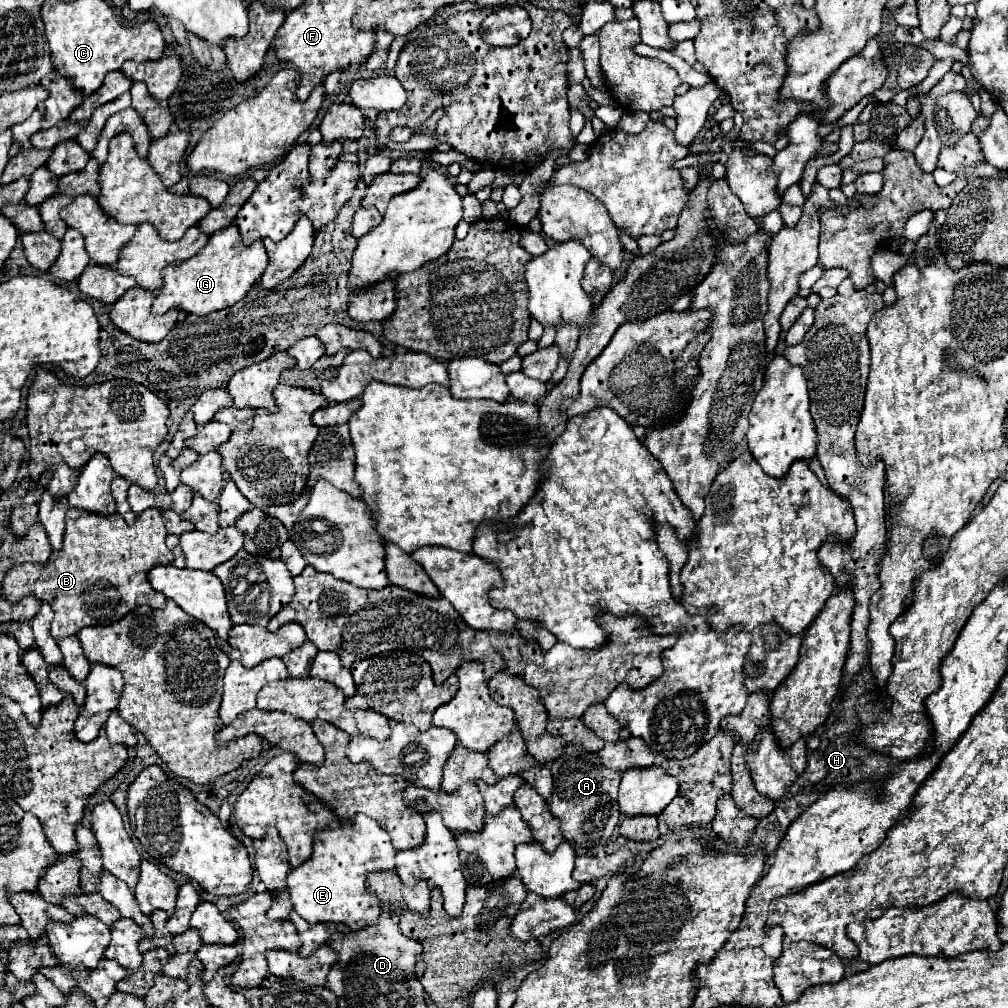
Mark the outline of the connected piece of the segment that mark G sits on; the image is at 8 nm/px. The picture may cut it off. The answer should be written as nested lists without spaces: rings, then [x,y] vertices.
[[[232,223],[212,233],[208,245],[200,253],[196,253],[192,259],[170,263],[162,271],[164,285],[156,293],[156,299],[152,303],[152,313],[162,315],[168,309],[178,307],[194,315],[208,315],[212,311],[232,307],[260,279],[266,265],[268,265],[268,255],[264,251],[262,241],[244,245],[240,239],[240,229]]]

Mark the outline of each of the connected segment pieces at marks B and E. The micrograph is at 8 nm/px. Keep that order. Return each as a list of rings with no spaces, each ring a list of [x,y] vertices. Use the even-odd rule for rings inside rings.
[[[156,507],[142,511],[134,525],[128,525],[118,513],[96,515],[84,509],[68,509],[62,549],[52,551],[48,563],[16,563],[10,567],[4,575],[2,595],[12,603],[18,603],[28,593],[48,601],[54,611],[54,639],[76,635],[86,625],[114,623],[140,603],[160,609],[166,599],[152,591],[146,573],[154,565],[172,563],[174,555],[164,543],[166,535],[168,531]]]
[[[354,815],[338,829],[322,829],[314,835],[314,847],[308,861],[288,873],[288,893],[294,911],[308,923],[346,923],[352,931],[374,925],[378,919],[376,895],[366,887],[366,875],[380,869],[396,869],[394,847],[388,833],[366,815]]]

